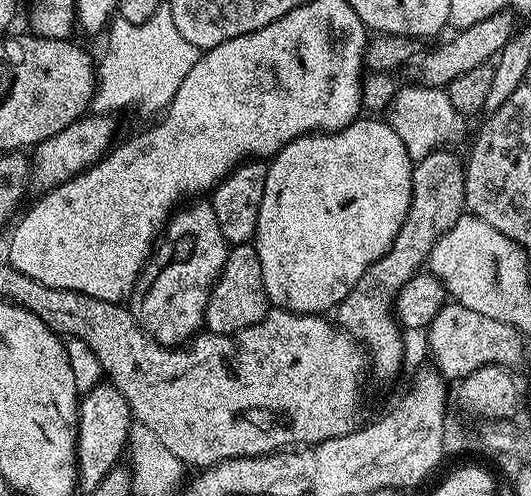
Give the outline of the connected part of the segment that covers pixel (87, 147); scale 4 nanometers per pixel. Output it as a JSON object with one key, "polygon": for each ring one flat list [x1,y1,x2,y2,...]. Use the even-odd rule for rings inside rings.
{"polygon":[[95,111,90,115,78,117,76,121,69,123,69,127,57,131,57,135,34,146,32,153,35,154,30,154,29,157,31,162,30,188,39,189,38,191,56,189,61,183,83,172,87,166,95,164,112,144,111,136,115,133,115,123,109,117,112,116,103,111]]}

